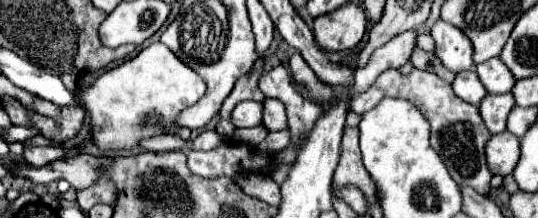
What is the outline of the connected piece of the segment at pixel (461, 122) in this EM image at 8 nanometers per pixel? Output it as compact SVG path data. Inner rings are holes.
M417 68L411 74L401 74L397 70L385 70L369 86L365 94L359 94L357 98L353 98L353 104L351 104L353 112L365 114L373 106L377 106L383 96L407 98L421 110L421 114L431 124L431 146L441 156L451 178L459 186L463 186L463 176L467 174L491 174L485 162L485 142L491 138L491 134L487 126L483 124L483 118L479 116L479 108L457 98L451 84L441 80L437 74L417 70ZM453 158L455 158L455 166L453 166Z

